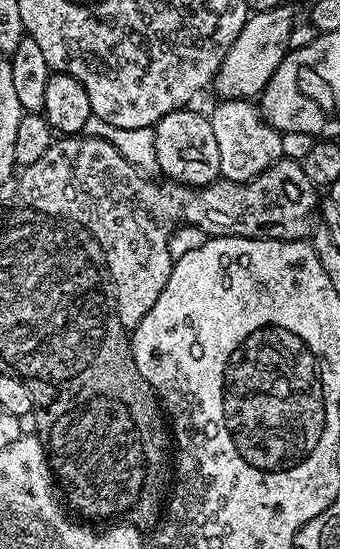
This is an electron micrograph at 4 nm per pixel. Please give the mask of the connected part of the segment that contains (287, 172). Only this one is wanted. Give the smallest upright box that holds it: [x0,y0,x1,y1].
[16,134,318,329]

